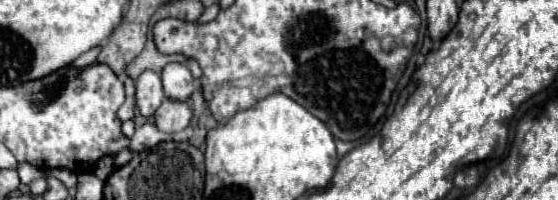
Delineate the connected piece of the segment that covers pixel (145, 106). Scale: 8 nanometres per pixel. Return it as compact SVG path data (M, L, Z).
M145 70L137 80L135 80L135 100L143 116L153 116L155 110L159 108L161 100L165 98L161 78L153 70Z

